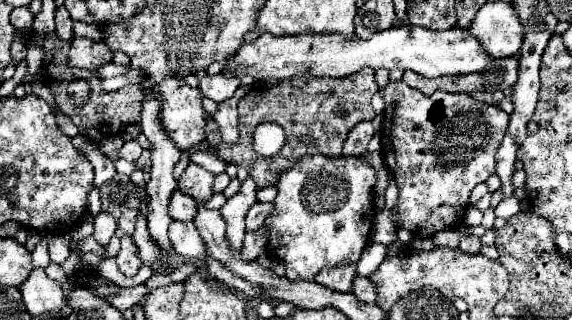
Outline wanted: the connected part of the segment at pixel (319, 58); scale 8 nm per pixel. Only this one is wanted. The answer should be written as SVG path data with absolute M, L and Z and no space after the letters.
M395 25L391 29L375 33L371 39L343 39L339 35L287 35L287 37L275 37L271 33L263 33L257 37L253 43L243 43L241 49L227 61L225 69L221 71L223 77L253 77L253 79L289 79L293 75L303 75L311 73L315 77L345 77L351 75L363 67L373 67L373 69L401 69L401 71L415 71L427 79L443 77L443 75L467 75L481 71L489 63L493 63L491 55L483 53L483 47L479 45L477 37L471 37L469 29L459 29L451 27L445 31L431 31L423 29L417 25Z

